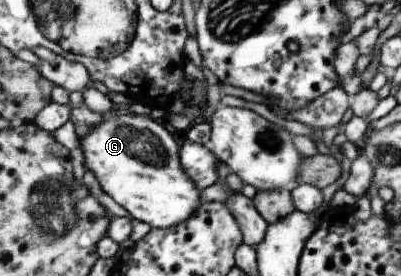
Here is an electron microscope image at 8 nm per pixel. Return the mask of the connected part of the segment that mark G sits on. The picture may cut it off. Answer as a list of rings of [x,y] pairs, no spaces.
[[[129,112],[115,116],[108,116],[105,113],[103,120],[97,126],[89,128],[89,132],[85,132],[83,138],[76,138],[76,142],[83,152],[85,170],[89,170],[101,190],[135,220],[149,224],[150,228],[163,230],[185,222],[197,212],[201,192],[191,182],[191,178],[181,170],[178,138],[174,137],[174,133],[170,132],[160,120],[153,120],[146,112],[141,115]]]

